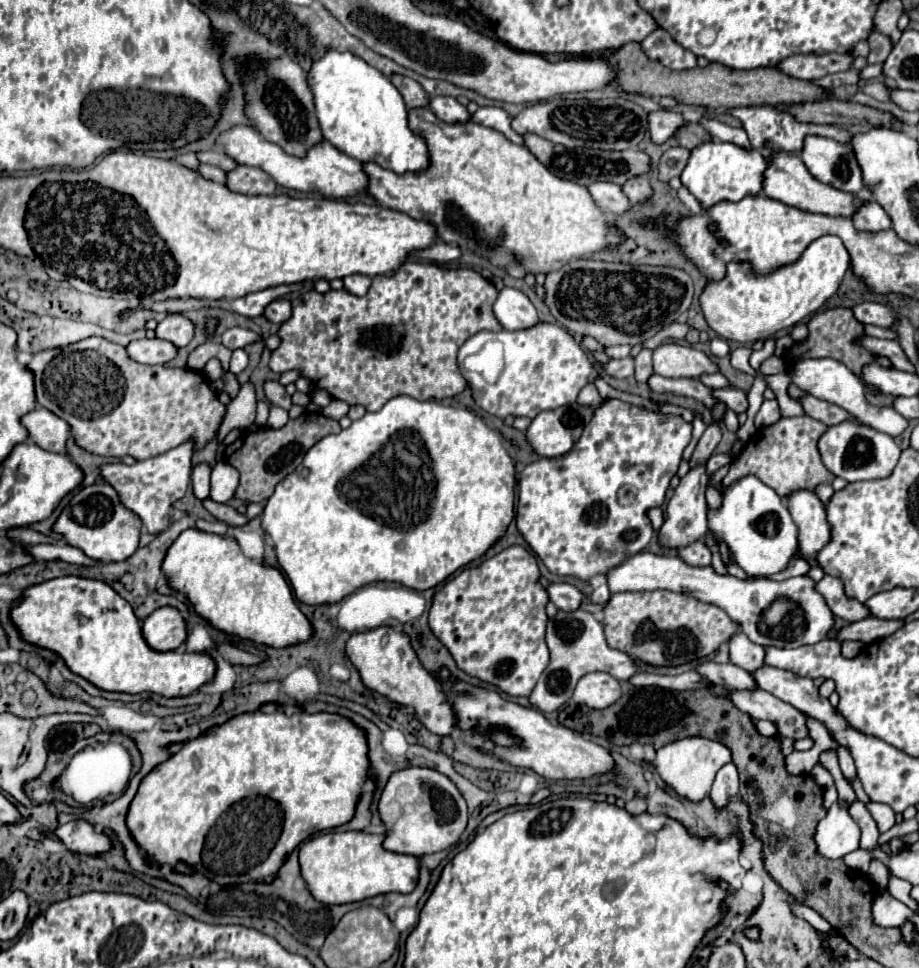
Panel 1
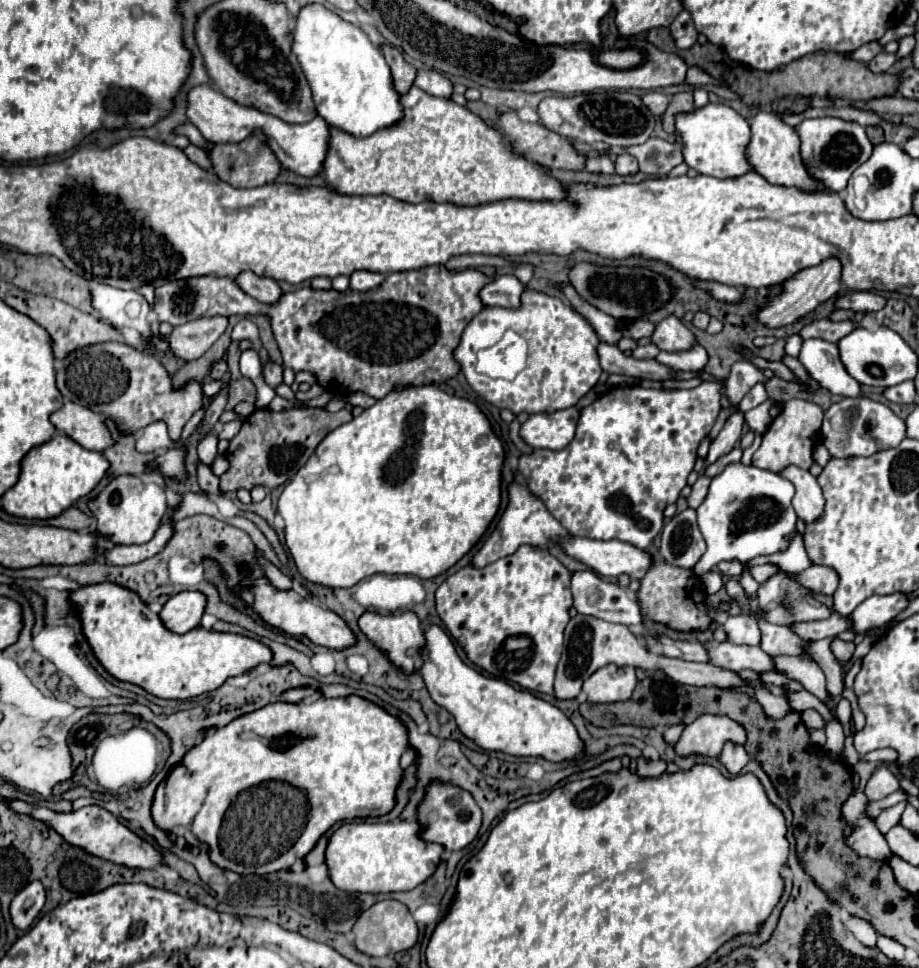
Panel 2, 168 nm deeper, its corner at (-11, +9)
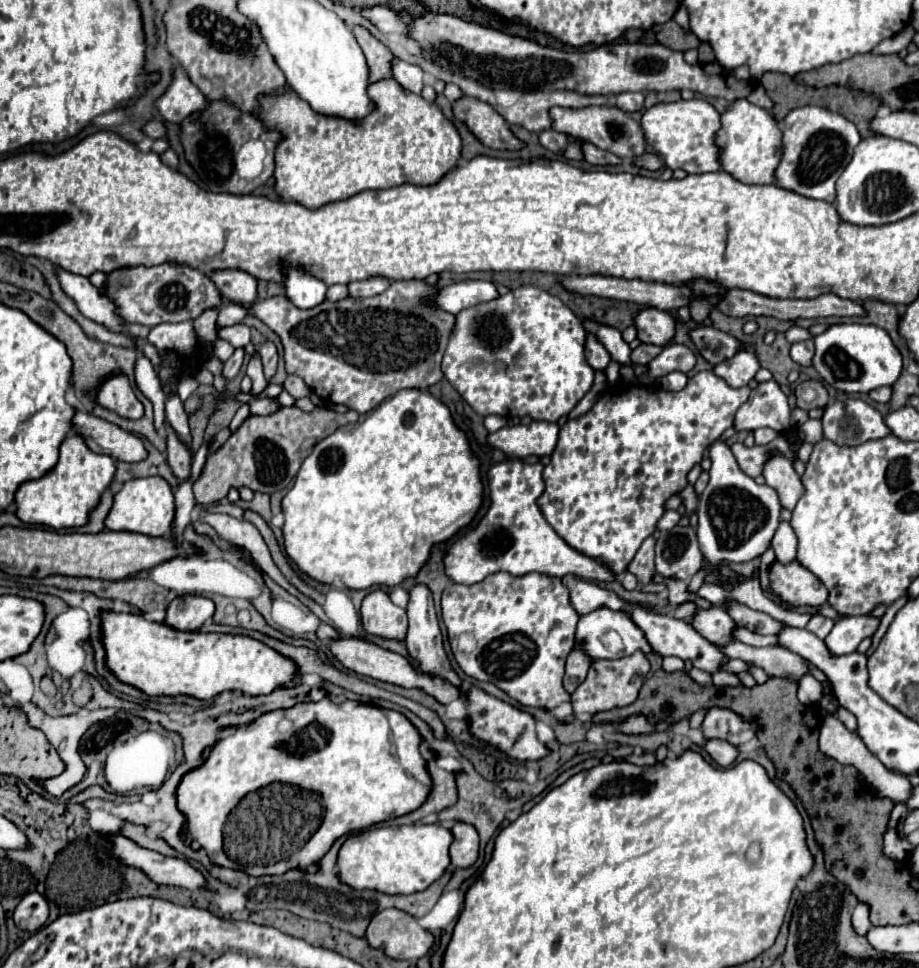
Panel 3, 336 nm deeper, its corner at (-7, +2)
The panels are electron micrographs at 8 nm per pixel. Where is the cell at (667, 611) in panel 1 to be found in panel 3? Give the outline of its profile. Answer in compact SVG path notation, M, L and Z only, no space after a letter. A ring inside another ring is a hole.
M647 537L643 541L637 555L629 563L627 571L631 571L643 585L653 583L653 577L655 577L655 537Z

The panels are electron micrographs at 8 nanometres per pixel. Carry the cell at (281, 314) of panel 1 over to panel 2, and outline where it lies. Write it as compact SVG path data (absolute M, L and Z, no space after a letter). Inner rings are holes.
M247 270L247 272L241 272L237 278L235 278L237 286L253 296L255 300L259 302L265 302L265 304L271 304L271 302L277 302L279 296L281 296L281 288L275 280L271 278L265 278L265 276L255 276L255 272Z

